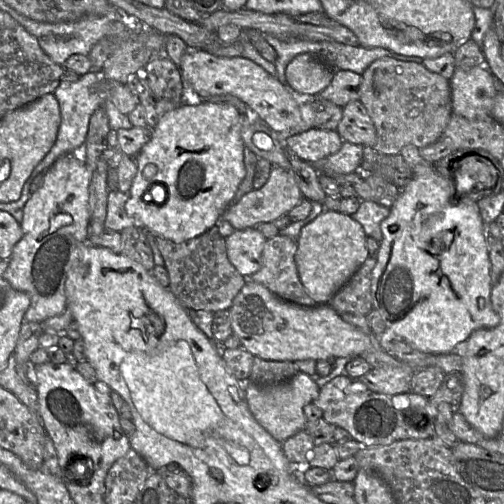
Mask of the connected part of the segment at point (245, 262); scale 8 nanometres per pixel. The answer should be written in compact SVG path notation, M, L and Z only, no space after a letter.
M257 228L235 230L226 237L228 259L245 278L259 270L266 241L267 238Z

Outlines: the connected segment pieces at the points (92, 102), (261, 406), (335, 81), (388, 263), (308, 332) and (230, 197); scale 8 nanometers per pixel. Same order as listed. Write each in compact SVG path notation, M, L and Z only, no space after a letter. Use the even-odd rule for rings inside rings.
M88 72L81 75L76 82L61 80L59 86L53 92L58 100L61 113L61 123L57 139L48 154L34 168L30 177L34 178L35 176L45 173L45 171L61 156L68 153L78 153L78 149L85 142L92 114L99 108L102 108L106 113L106 100L109 99L107 99L105 94L105 84L106 81L102 80L100 72Z
M298 372L291 379L274 385L258 386L246 383L246 398L249 409L257 422L277 441L287 438L304 430L307 418L304 407L318 398L320 387L309 374Z
M335 70L331 83L315 97L328 100L343 108L349 102L359 100L361 81L360 74L348 70Z
M408 144L404 146L400 155L407 162L412 170L412 177L407 185L400 190L400 194L390 207L390 213L381 223L383 234L380 241L380 247L376 255L376 265L372 271L371 277L371 298L373 309L377 310L382 320L387 326L389 334L398 339L405 340L416 349L428 354L447 354L454 352L460 343L466 341L470 334L479 328L494 328L500 322L500 316L494 311L491 292L493 282L491 279L491 263L487 246L486 236L484 234L483 223L479 207L473 200L458 200L455 198L455 187L453 179L445 178L437 173L434 164L424 160L419 148Z
M248 280L229 309L231 325L244 349L265 360L324 360L357 357L370 349L371 337L345 322L330 304L300 306L273 294L264 285Z
M206 101L196 105L183 103L167 112L151 129L149 141L134 157L137 163L137 174L125 204L127 215L141 221L151 234L160 235L176 243L198 237L216 226L234 201L237 190L246 176L245 144L240 131L241 116L236 108L228 103ZM160 195L163 195L159 198L161 203L153 203Z

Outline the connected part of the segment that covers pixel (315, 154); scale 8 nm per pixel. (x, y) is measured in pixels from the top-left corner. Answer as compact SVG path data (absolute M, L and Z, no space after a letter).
M311 128L287 137L287 145L302 160L315 163L338 152L343 144L334 130Z

